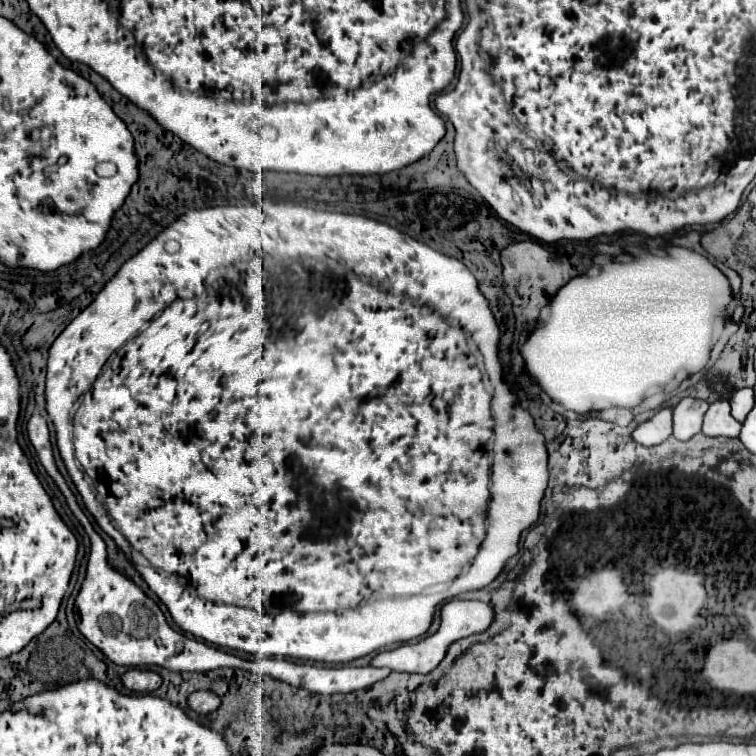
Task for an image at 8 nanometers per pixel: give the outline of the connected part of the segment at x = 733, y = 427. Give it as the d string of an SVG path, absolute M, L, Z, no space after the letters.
M717 401L709 407L703 421L703 433L709 437L739 437L741 423L731 415L729 401Z

